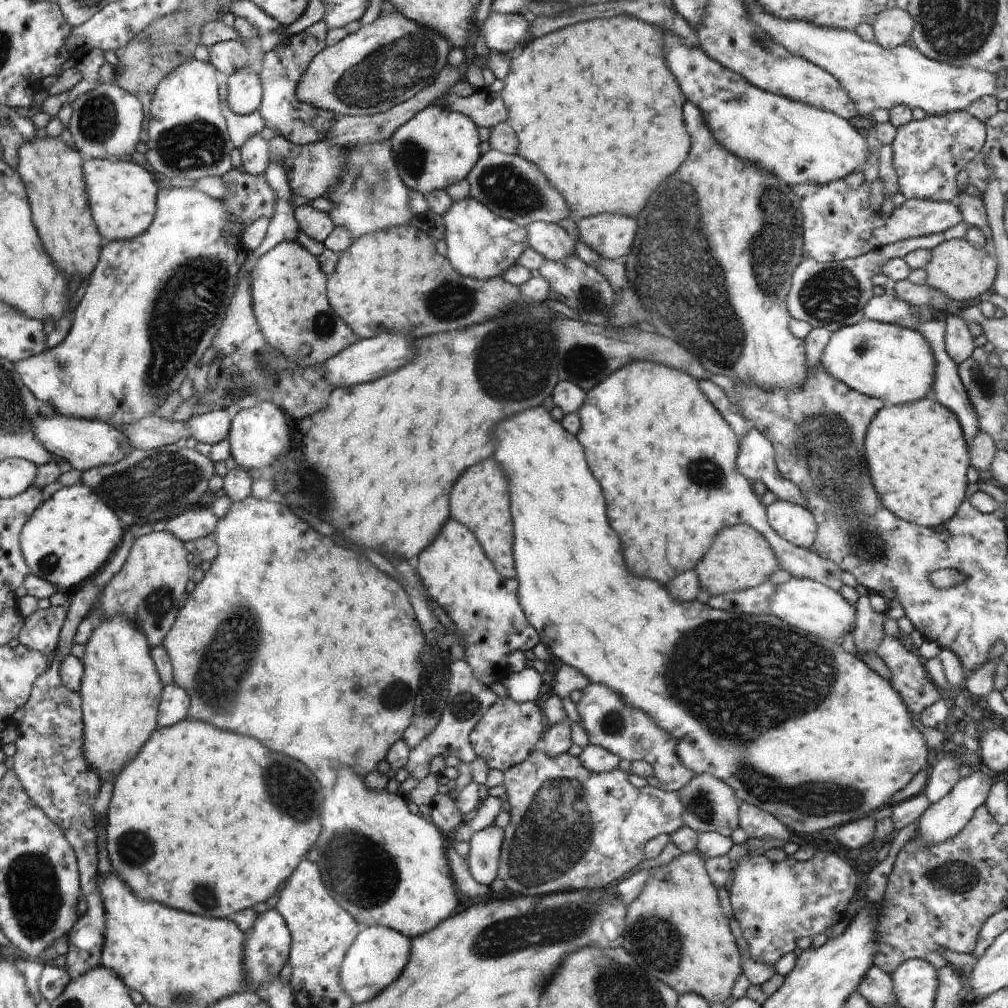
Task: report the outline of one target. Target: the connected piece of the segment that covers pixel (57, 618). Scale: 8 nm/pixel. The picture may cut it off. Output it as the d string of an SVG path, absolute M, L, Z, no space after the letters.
M50 606L38 609L29 616L20 629L18 642L24 644L28 650L35 650L50 659L57 650L58 632L62 632L66 610L61 606Z

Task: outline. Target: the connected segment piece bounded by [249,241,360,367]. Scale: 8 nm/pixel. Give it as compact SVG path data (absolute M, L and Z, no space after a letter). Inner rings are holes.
M282 241L266 254L263 254L250 270L252 298L256 298L256 316L260 318L259 329L263 338L280 350L284 356L299 363L300 367L315 367L323 364L330 358L336 356L341 350L350 346L353 342L360 340L359 335L336 314L336 311L328 304L326 298L326 275L320 270L319 260L316 260L306 248L302 248L296 241ZM308 344L311 352L306 356L299 353L300 346Z

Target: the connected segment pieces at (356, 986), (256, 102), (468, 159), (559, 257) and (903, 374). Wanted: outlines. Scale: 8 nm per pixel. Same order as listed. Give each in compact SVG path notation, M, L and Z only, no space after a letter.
M383 926L365 927L346 951L346 956L340 965L341 987L354 1004L368 1002L371 998L382 993L400 976L400 973L408 964L410 953L411 938L407 935Z
M247 64L226 77L227 101L237 115L249 115L261 105L263 86L259 73Z
M436 104L416 113L394 132L390 140L399 175L403 182L408 182L410 191L421 195L445 190L449 185L464 180L481 157L481 141L475 122L465 114Z
M531 222L526 230L529 246L545 257L545 260L565 263L576 254L574 247L578 240L573 239L556 223Z
M864 318L831 333L828 344L823 348L820 366L860 394L879 398L885 405L901 405L931 397L936 363L930 343L916 329Z

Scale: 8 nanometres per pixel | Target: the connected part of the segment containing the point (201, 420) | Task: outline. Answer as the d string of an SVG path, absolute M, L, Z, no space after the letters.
M221 408L212 410L208 414L197 416L197 419L188 420L187 430L198 442L218 444L227 438L231 432L232 413L231 409Z

